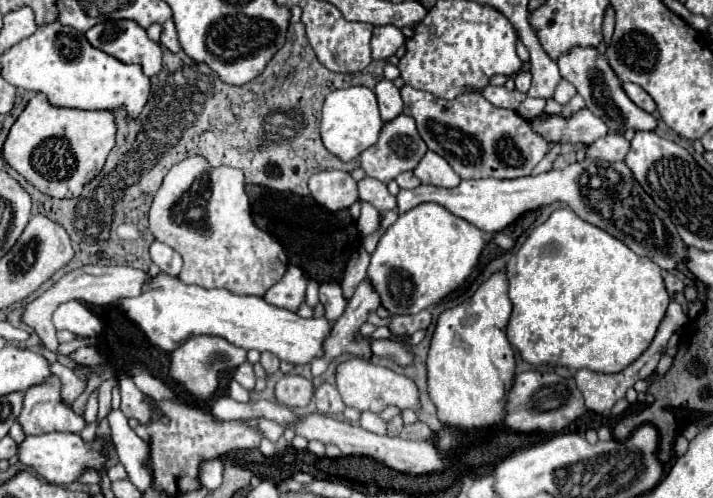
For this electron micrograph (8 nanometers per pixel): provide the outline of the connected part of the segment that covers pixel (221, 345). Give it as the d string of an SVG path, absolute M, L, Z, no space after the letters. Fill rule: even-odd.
M190 336L174 352L170 352L170 372L168 374L170 374L172 380L176 380L196 400L210 400L216 394L216 388L218 388L218 374L228 370L228 368L238 368L244 362L246 362L246 350L230 344L228 340L224 340L220 336Z

